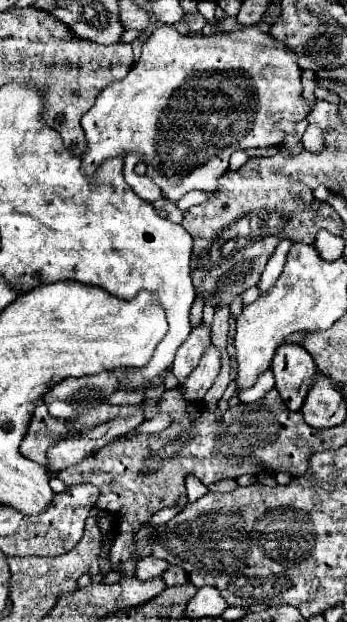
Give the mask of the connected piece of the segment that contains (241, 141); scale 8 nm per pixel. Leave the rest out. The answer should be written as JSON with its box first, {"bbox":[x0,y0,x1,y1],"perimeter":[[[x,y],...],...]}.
{"bbox":[81,27,311,201],"perimeter":[[[159,27],[145,41],[141,57],[127,77],[105,87],[91,111],[83,115],[81,127],[85,131],[87,149],[83,153],[81,173],[95,179],[105,159],[141,153],[145,157],[147,177],[155,185],[161,185],[165,199],[179,201],[193,189],[213,193],[235,151],[255,147],[255,143],[263,143],[263,147],[277,145],[283,141],[277,123],[283,119],[299,123],[309,111],[311,107],[303,99],[297,57],[259,27],[213,33],[209,37],[181,35],[175,27]]]}

